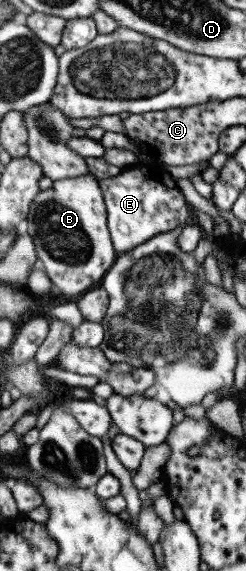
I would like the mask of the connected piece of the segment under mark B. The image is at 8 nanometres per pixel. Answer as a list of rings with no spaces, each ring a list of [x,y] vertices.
[[[92,175],[55,180],[49,189],[39,191],[28,205],[26,233],[33,242],[39,266],[61,294],[77,295],[98,287],[117,256],[106,226],[106,209],[98,181]]]

